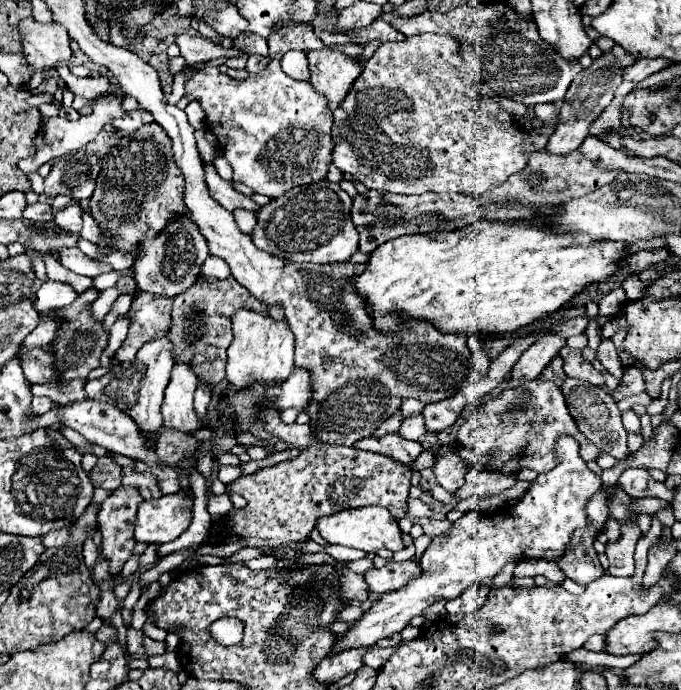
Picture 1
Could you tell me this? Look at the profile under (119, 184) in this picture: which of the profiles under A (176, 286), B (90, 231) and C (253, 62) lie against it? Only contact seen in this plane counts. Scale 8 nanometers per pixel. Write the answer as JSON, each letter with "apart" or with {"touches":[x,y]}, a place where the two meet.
{"A":{"touches":[160,233]},"B":{"touches":[94,222]},"C":"apart"}

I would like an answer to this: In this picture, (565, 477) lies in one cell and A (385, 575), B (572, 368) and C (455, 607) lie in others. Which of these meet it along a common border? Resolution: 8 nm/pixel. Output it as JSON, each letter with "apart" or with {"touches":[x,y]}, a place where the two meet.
{"A":{"touches":[409,580]},"B":"apart","C":{"touches":[463,591]}}

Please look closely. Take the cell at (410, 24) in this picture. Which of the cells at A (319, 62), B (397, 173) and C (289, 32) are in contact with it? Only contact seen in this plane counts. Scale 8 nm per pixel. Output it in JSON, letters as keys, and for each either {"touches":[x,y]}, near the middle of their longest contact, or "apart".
{"A":"apart","B":{"touches":[440,33]},"C":"apart"}

